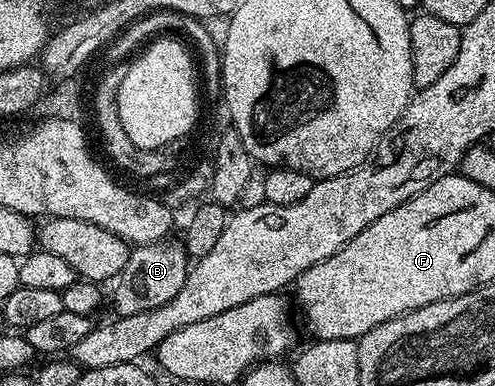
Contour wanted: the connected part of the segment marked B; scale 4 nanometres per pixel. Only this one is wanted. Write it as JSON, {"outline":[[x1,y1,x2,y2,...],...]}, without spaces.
{"outline":[[166,237,160,243,143,243,134,246,129,252,127,265,123,265,119,281,112,284,113,307,118,316,147,313,167,305,179,289,183,289,185,278,189,275,191,260,185,251,184,242]]}

